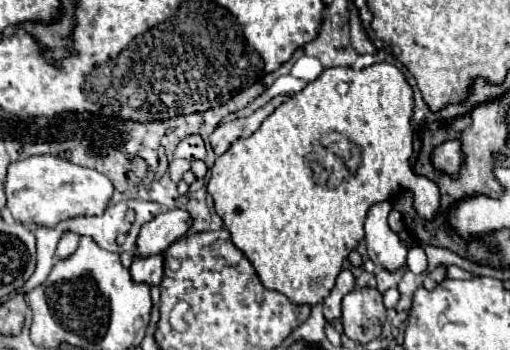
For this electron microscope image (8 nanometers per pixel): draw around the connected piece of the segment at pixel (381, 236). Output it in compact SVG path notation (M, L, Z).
M388 201L376 203L366 217L364 229L366 229L366 245L368 245L368 257L384 267L386 271L398 271L406 265L408 245L400 239L398 233L394 233L388 227L388 215L392 207Z

